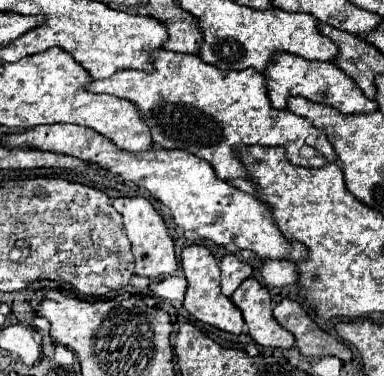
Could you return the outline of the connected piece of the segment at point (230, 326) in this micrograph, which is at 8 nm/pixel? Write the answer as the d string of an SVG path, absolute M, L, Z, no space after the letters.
M199 244L183 248L183 252L181 252L181 266L183 266L185 278L189 282L189 288L187 288L187 294L185 294L185 300L183 300L183 308L191 316L195 316L199 322L205 322L209 326L225 330L229 334L241 334L241 330L243 330L243 316L237 310L237 306L227 296L221 294L219 264L213 258L213 254L209 252L209 248L207 246L199 246Z

